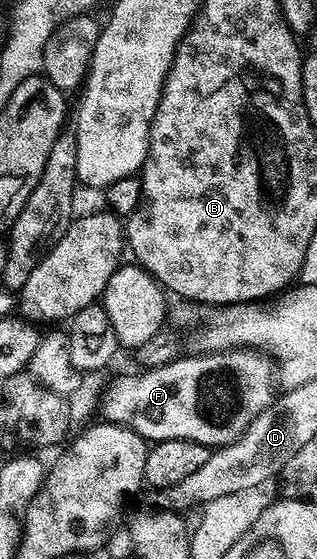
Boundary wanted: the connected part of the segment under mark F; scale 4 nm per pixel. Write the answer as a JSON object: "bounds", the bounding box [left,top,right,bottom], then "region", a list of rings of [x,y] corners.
{"bounds":[100,348,274,450],"region":[[[245,348],[191,355],[173,358],[168,364],[145,367],[140,370],[144,372],[136,372],[133,376],[118,377],[104,392],[104,401],[100,404],[104,416],[101,417],[110,424],[128,425],[149,442],[186,438],[215,450],[237,440],[274,399],[273,365],[266,356]]]}

